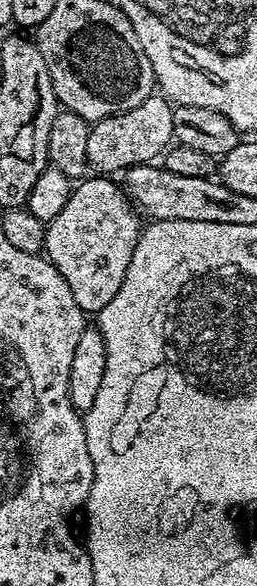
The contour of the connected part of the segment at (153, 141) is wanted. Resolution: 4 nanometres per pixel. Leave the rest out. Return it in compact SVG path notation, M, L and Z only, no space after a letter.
M153 92L149 98L142 100L142 104L138 104L138 108L91 123L86 147L89 167L97 175L116 176L116 173L127 172L132 166L155 163L173 145L173 109L173 103L163 93Z

